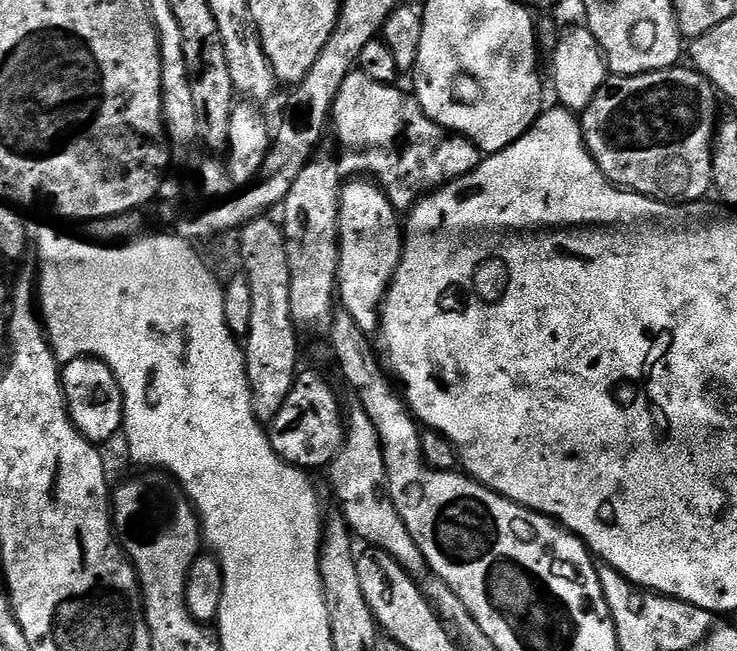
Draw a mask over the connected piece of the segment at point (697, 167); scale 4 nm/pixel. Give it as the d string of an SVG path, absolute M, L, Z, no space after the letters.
M677 66L663 68L661 72L643 72L637 76L612 76L598 90L594 102L582 114L582 131L584 133L584 145L594 158L596 165L602 170L604 177L615 184L621 190L637 192L640 196L648 196L651 200L665 202L700 202L707 192L713 191L712 187L712 138L716 134L718 115L716 116L716 99L718 93L701 72L697 72L691 66Z

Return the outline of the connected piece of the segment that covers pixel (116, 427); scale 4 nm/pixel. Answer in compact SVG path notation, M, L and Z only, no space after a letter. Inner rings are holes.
M95 358L70 360L63 365L60 381L64 387L64 401L68 403L68 417L87 440L97 446L121 431L124 422L124 395L114 374Z

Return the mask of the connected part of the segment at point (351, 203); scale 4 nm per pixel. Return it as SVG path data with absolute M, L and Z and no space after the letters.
M352 178L340 189L340 265L338 266L338 300L339 303L362 326L362 330L372 334L379 329L380 313L384 300L388 296L388 287L392 284L394 274L400 265L404 253L404 233L402 220L386 194L375 182L368 178Z

